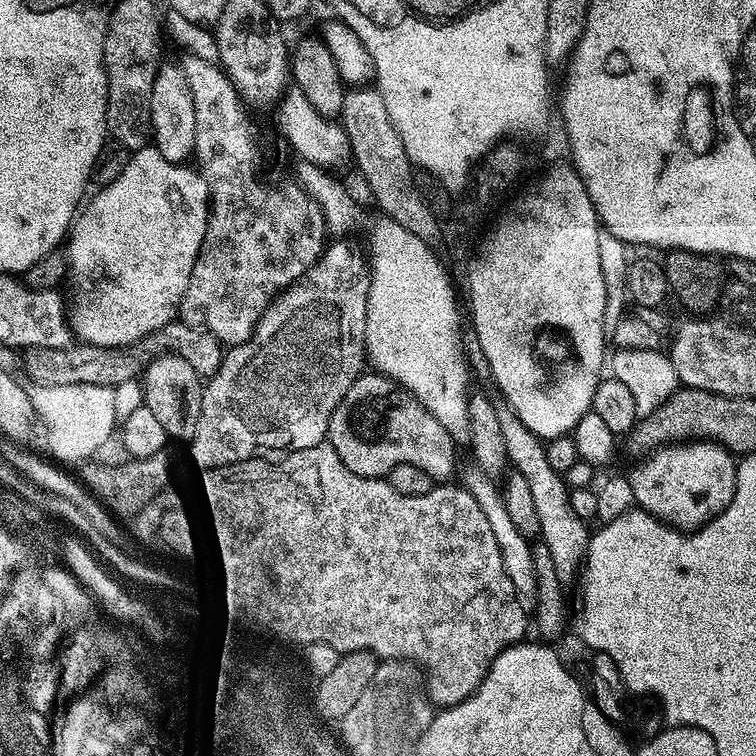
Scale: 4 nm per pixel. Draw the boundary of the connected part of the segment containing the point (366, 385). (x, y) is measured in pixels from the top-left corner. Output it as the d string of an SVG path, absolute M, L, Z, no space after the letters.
M362 374L354 380L346 390L342 401L342 416L344 412L344 448L342 447L342 459L344 465L354 474L359 476L387 477L388 472L394 466L402 463L410 463L418 466L434 482L444 482L456 468L456 452L451 436L422 406L422 402L414 399L406 389L401 388L394 380L389 380L383 374Z

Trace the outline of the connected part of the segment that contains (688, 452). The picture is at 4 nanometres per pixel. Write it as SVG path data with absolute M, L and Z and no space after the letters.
M681 442L657 448L627 473L634 501L643 511L677 529L695 530L720 515L736 493L737 461L715 442Z

